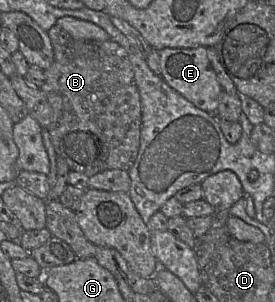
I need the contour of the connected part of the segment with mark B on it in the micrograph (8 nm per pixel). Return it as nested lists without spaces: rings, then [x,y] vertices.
[[[56,25],[47,34],[52,44],[53,62],[44,70],[45,81],[41,90],[52,109],[52,121],[47,130],[56,155],[66,161],[70,171],[89,178],[105,170],[129,171],[140,148],[141,99],[128,53],[111,39],[77,40]]]

